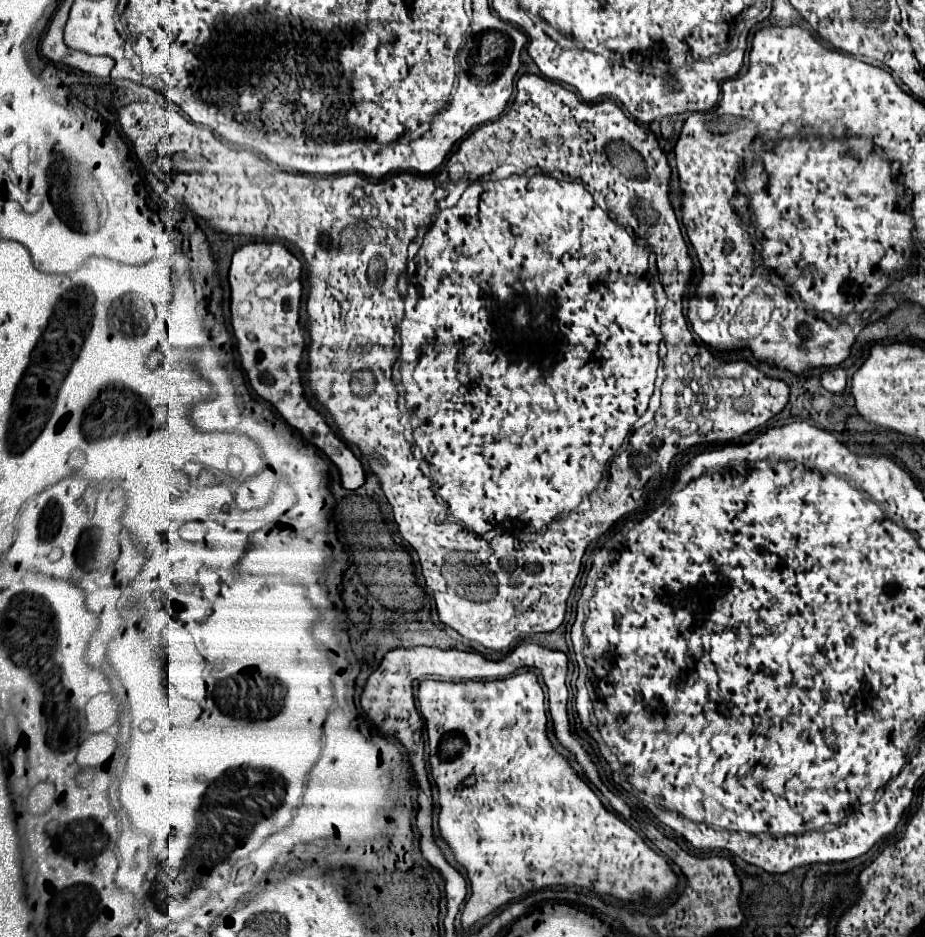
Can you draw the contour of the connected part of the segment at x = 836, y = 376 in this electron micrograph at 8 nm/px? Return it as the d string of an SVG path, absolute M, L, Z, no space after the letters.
M843 368L823 370L821 372L821 384L833 394L843 394L843 390L847 386L847 374L845 374Z

